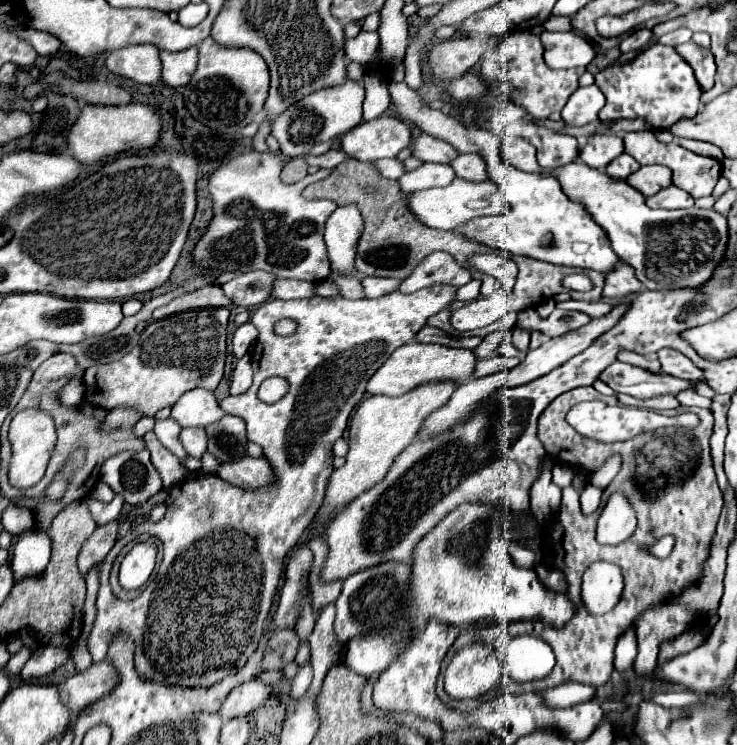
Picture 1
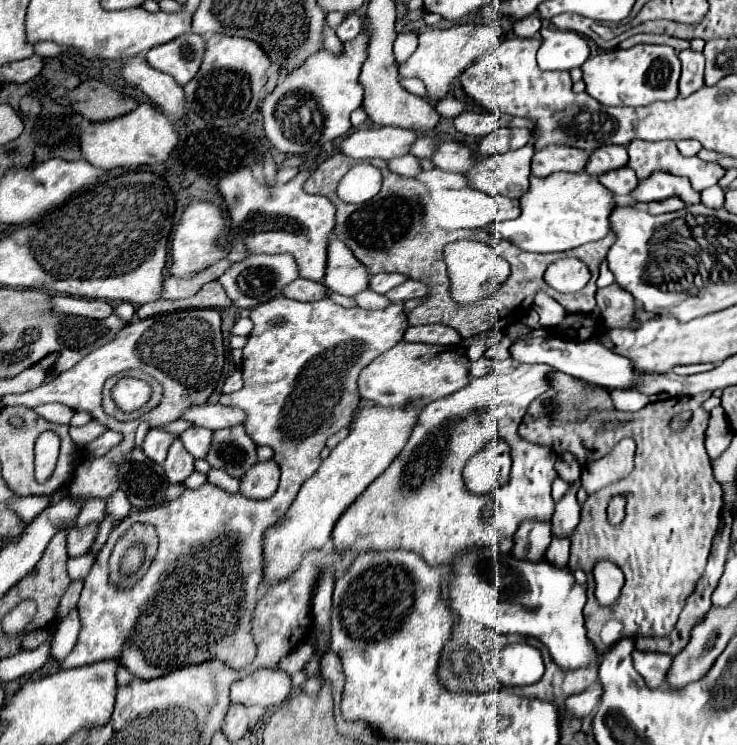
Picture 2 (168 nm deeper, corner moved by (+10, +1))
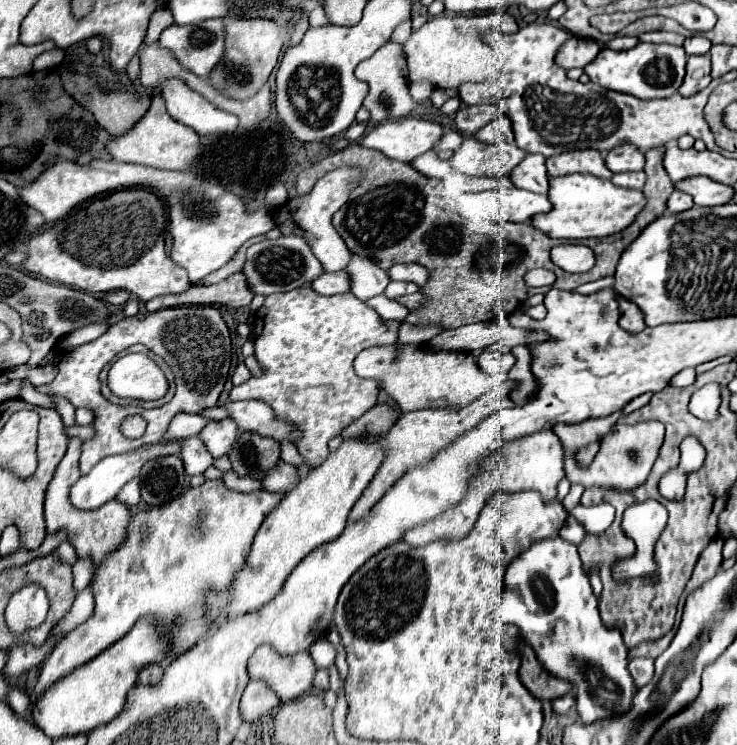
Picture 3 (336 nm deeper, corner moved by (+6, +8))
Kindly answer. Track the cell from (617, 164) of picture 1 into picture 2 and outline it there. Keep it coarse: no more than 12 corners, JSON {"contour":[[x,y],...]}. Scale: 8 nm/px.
{"contour":[[632,168],[606,172],[598,180],[616,196],[638,186]]}

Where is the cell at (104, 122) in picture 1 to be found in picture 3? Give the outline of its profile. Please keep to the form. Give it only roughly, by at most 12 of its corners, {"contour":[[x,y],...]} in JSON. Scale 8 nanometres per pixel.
{"contour":[[156,95],[142,121],[110,139],[114,161],[188,169],[200,153],[194,129]]}

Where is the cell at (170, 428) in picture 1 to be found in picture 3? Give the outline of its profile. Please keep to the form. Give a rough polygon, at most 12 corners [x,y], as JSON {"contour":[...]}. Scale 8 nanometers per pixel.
{"contour":[[198,437],[182,441],[186,475],[202,475],[214,461]]}

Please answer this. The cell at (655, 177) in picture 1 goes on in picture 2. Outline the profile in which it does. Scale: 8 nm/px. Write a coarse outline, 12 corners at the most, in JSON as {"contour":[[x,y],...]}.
{"contour":[[668,172],[646,178],[630,196],[642,204],[680,196],[700,204],[690,180]]}

